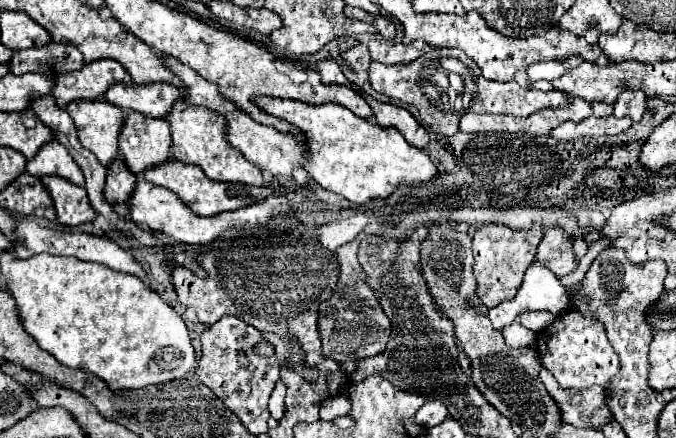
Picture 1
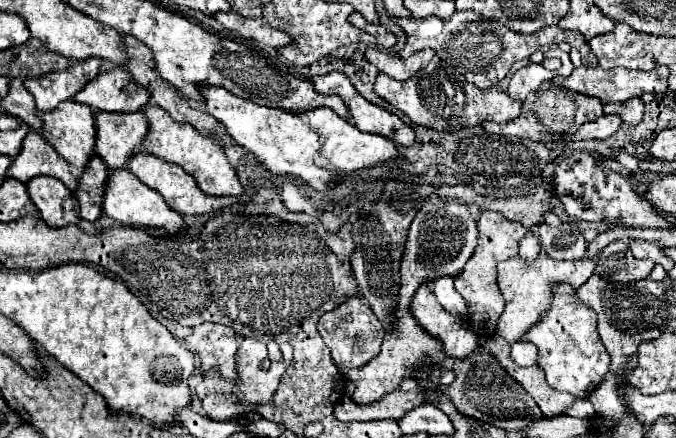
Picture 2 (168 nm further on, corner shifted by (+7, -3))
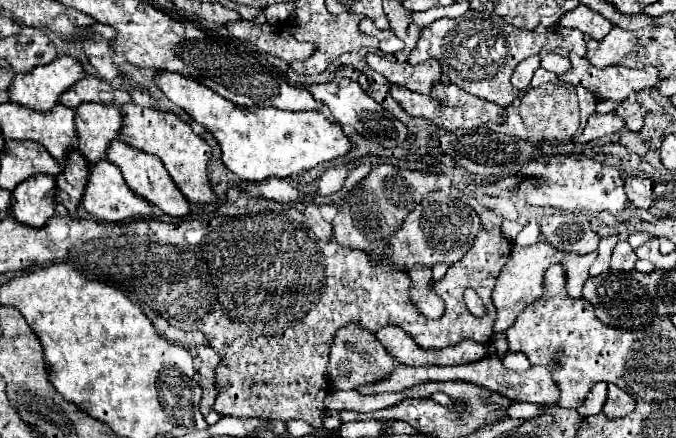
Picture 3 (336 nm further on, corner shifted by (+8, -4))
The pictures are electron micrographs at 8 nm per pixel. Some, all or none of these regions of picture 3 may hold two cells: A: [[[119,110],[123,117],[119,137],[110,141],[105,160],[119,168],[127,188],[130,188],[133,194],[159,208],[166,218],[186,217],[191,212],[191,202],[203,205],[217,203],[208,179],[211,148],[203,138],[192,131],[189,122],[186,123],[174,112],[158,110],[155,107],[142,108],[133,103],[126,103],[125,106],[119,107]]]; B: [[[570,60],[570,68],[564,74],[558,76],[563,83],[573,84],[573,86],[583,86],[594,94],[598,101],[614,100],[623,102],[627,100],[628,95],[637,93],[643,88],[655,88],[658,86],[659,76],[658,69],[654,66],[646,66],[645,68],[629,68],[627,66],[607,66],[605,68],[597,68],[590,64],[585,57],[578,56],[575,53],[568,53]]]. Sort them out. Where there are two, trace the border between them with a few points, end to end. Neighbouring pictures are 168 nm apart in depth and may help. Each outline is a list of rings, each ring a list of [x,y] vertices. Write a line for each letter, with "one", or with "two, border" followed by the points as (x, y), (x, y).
A: two, border (119, 136), (137, 149), (153, 153), (163, 163), (177, 189), (190, 203)
B: one

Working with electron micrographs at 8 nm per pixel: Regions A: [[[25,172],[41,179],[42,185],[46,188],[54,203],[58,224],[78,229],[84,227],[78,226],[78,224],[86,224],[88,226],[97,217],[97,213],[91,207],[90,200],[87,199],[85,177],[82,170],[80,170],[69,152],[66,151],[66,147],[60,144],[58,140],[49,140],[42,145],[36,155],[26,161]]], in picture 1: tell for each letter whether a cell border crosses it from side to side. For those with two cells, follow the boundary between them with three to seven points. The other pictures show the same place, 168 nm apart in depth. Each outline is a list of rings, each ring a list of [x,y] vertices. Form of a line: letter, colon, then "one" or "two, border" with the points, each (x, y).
A: two, border (41, 179), (47, 174), (60, 175), (84, 187)

